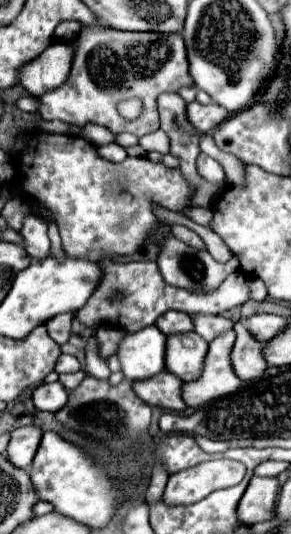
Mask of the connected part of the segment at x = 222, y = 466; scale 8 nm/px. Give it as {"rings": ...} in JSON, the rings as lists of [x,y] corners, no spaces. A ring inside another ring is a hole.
{"rings":[[[230,459],[204,461],[196,467],[172,473],[164,491],[164,503],[192,505],[216,489],[238,485],[244,479],[244,465]]]}

